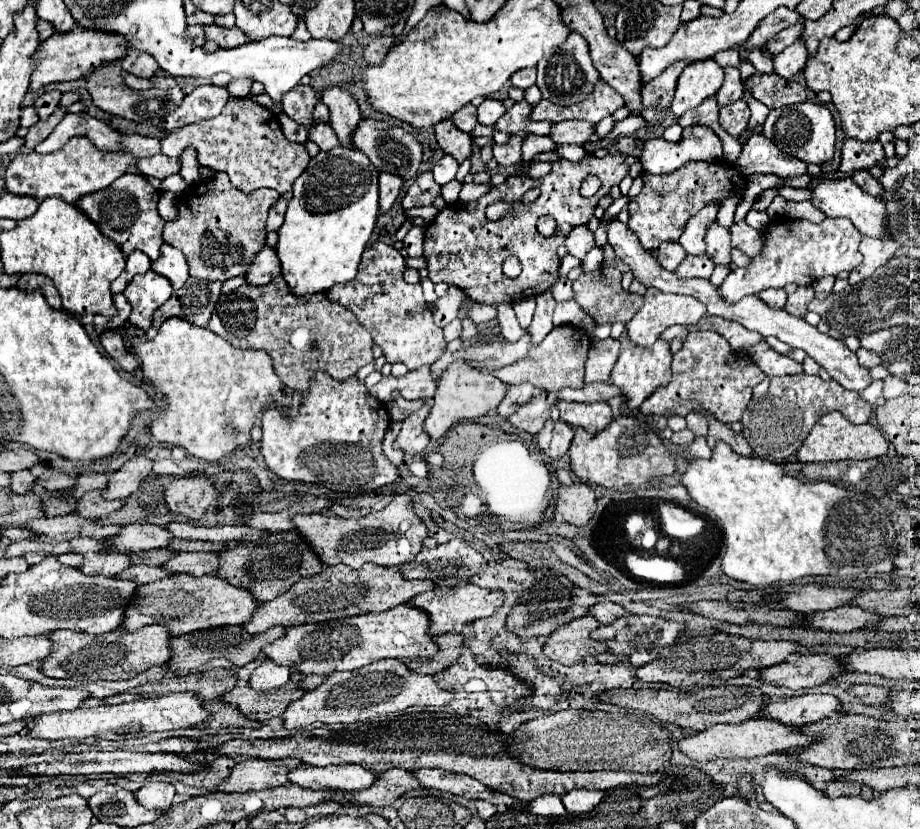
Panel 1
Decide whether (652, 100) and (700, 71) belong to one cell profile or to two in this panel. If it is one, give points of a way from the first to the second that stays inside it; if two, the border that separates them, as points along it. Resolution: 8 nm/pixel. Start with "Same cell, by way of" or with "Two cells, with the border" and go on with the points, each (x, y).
Two cells, with the border (670, 112), (671, 102), (674, 98), (677, 80), (679, 79), (681, 72), (685, 69), (685, 66), (687, 66), (688, 63)

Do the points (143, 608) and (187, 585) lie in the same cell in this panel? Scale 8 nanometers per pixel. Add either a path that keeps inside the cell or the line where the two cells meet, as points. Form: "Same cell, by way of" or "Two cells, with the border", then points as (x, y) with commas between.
Same cell, by way of (184, 583)

